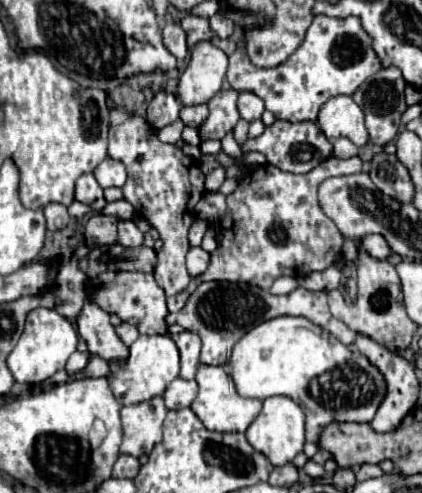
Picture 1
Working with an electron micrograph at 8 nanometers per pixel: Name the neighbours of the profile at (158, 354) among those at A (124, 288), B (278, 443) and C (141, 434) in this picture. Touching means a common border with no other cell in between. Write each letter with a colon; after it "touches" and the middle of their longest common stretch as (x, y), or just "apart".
A: touches (152, 334)
B: apart
C: touches (142, 402)

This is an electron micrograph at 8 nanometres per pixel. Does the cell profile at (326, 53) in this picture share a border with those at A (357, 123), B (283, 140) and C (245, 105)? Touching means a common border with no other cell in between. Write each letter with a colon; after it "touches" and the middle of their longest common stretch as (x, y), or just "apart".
A: touches (329, 100)
B: touches (296, 122)
C: touches (256, 96)

